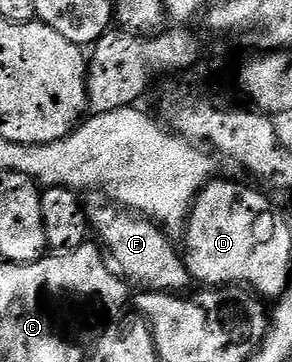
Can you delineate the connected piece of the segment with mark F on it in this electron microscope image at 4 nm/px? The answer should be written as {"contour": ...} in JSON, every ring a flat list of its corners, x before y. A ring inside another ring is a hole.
{"contour":[[103,204,90,214,90,226,100,239,99,245,114,263,115,269,133,287,141,286,141,291,161,290,163,294,180,294,190,286,188,269,181,251,167,238,169,235,151,218,125,210,115,204]]}

